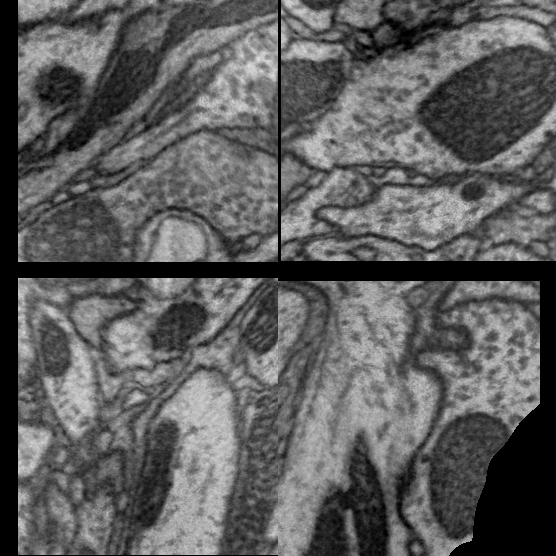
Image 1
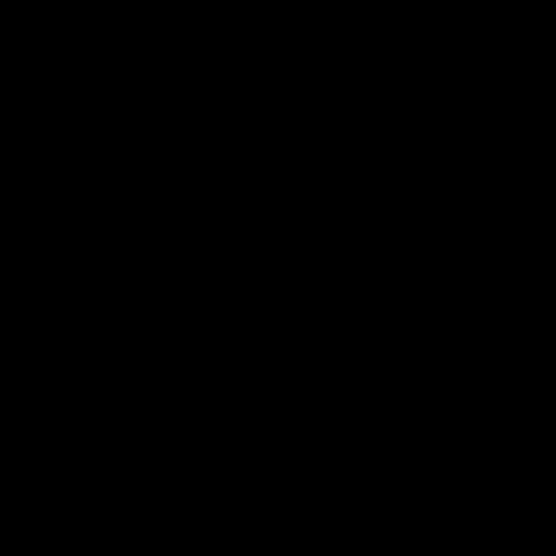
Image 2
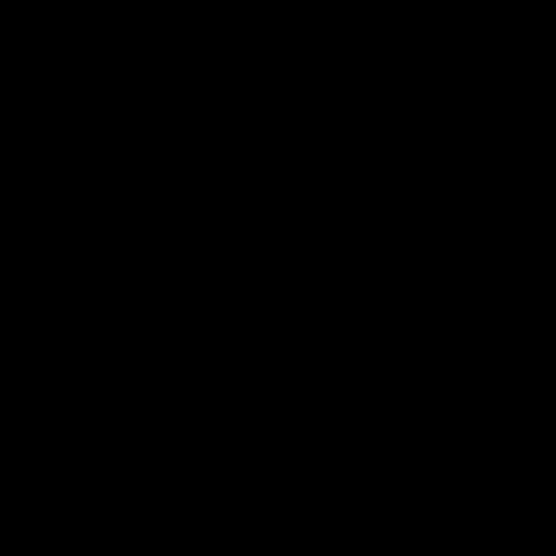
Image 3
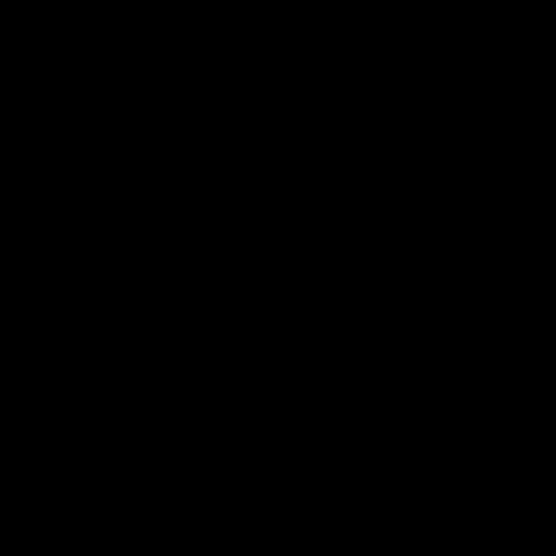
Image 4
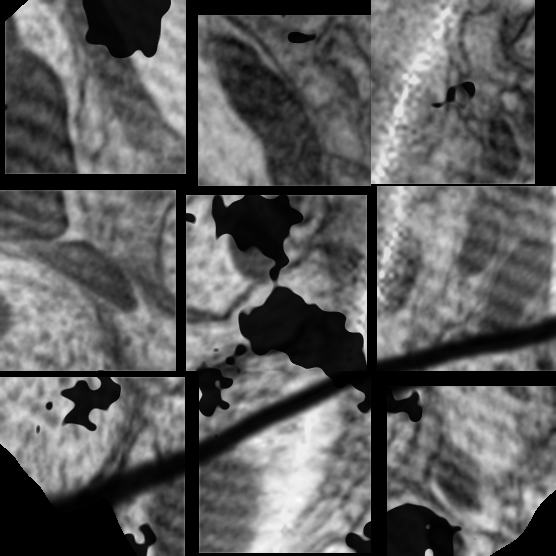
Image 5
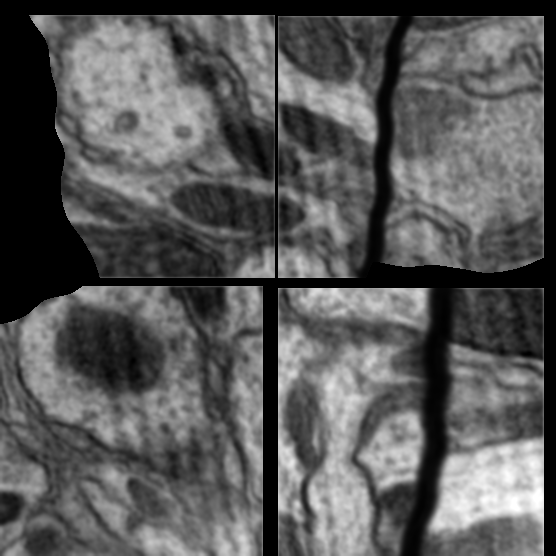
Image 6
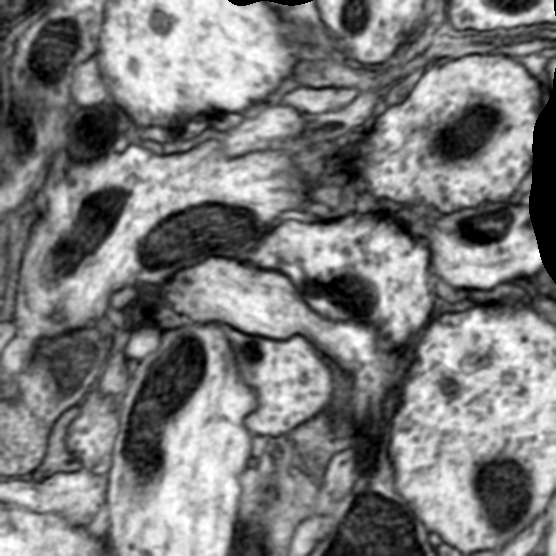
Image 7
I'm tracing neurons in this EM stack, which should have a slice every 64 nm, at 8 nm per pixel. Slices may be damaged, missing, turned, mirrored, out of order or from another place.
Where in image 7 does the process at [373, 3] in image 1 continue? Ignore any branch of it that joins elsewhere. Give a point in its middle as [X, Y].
[315, 101]

